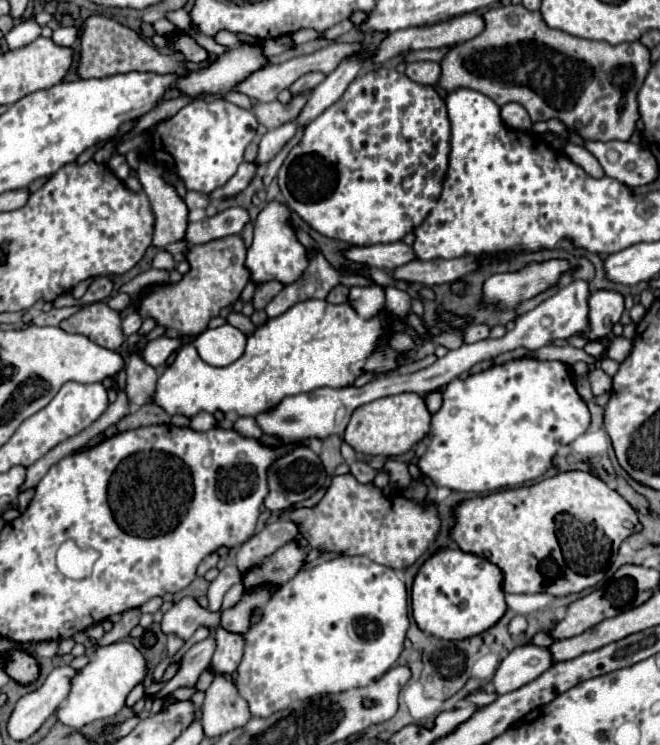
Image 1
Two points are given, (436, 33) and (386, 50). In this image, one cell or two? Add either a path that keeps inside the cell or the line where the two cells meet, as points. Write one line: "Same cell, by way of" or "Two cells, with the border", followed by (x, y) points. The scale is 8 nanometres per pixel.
Same cell, by way of (406, 40)

